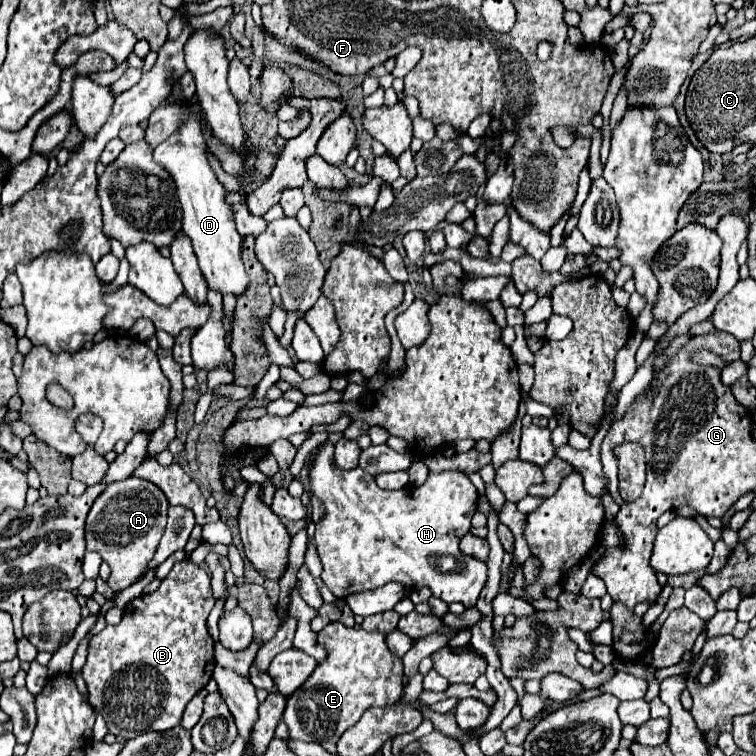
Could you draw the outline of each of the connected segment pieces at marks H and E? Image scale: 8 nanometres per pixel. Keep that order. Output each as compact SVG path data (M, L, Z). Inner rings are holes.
M334 444L320 446L318 458L310 470L310 492L320 498L326 516L316 524L316 550L324 566L322 582L334 596L346 598L354 592L376 590L392 580L404 582L406 588L430 588L432 596L444 602L460 602L466 608L476 606L478 596L486 584L486 562L470 558L460 552L458 542L470 530L472 514L476 512L478 492L466 474L458 472L430 472L422 486L404 486L402 490L382 490L374 478L362 468L342 470L334 464Z
M330 622L324 630L318 632L318 640L328 648L328 658L318 664L314 674L304 682L302 688L298 688L286 702L284 710L284 722L288 724L290 738L302 740L302 742L316 742L324 748L330 748L330 752L336 754L336 742L344 734L346 728L350 728L362 712L370 706L390 706L398 702L398 696L404 688L402 684L402 660L396 658L384 640L384 634L378 632L364 632L362 628L346 628L340 622Z

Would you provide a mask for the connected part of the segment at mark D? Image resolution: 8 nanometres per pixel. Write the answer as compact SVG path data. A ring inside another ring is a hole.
M200 112L190 114L188 120L176 130L172 136L168 136L156 150L154 160L162 164L174 178L178 186L178 198L184 210L184 234L190 236L194 254L198 258L198 266L202 270L202 276L208 284L208 288L220 292L220 294L232 294L240 298L246 292L246 286L250 284L250 276L244 270L244 264L240 260L240 244L242 236L236 232L234 226L234 214L230 210L230 204L224 202L224 196L228 194L224 186L216 180L214 170L208 164L206 158L206 144L204 134L200 128Z

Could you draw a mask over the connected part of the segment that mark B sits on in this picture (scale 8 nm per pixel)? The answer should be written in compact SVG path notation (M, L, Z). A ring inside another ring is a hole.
M186 556L182 562L172 566L156 592L142 594L126 604L122 622L118 626L106 626L100 634L90 638L82 676L88 686L90 704L102 714L108 730L114 736L130 740L146 730L164 732L180 724L186 702L190 702L190 698L212 678L214 640L206 628L212 608L214 594L210 588L210 576L204 572L204 568L192 564L190 556Z

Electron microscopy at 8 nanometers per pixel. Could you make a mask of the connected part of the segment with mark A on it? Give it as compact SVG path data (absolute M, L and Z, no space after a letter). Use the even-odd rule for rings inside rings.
M136 476L110 484L92 504L86 520L86 546L108 562L110 576L106 584L114 592L128 588L146 570L166 528L166 508L168 500L162 490Z

